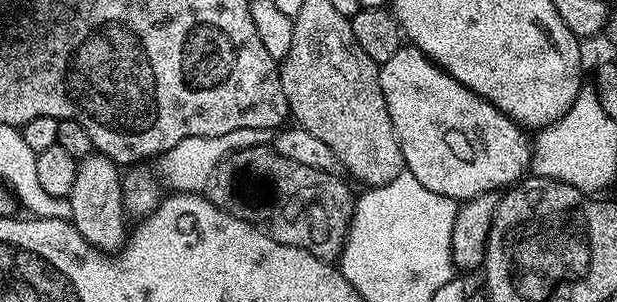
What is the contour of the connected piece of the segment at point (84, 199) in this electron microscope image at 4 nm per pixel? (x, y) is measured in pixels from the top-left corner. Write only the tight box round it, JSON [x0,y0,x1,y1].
[68,151,128,255]

